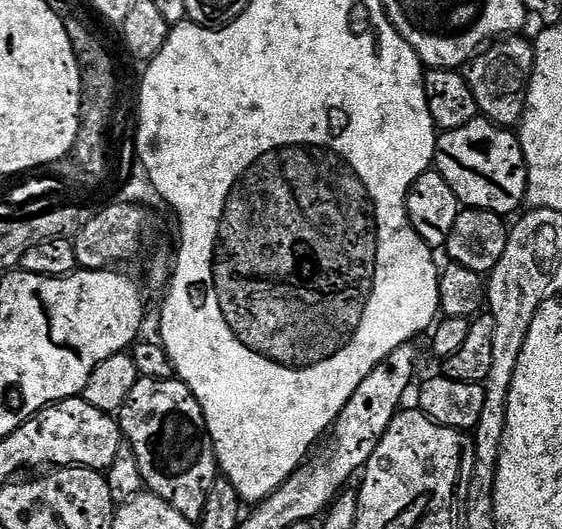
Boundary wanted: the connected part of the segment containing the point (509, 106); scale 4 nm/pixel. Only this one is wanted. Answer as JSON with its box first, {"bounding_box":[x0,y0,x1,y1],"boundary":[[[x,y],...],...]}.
{"bounding_box":[466,36,536,127],"boundary":[[[505,36],[477,53],[466,67],[468,87],[474,92],[477,111],[498,126],[515,127],[524,112],[524,99],[534,67],[536,51],[533,43],[529,39],[527,42],[524,36]]]}

